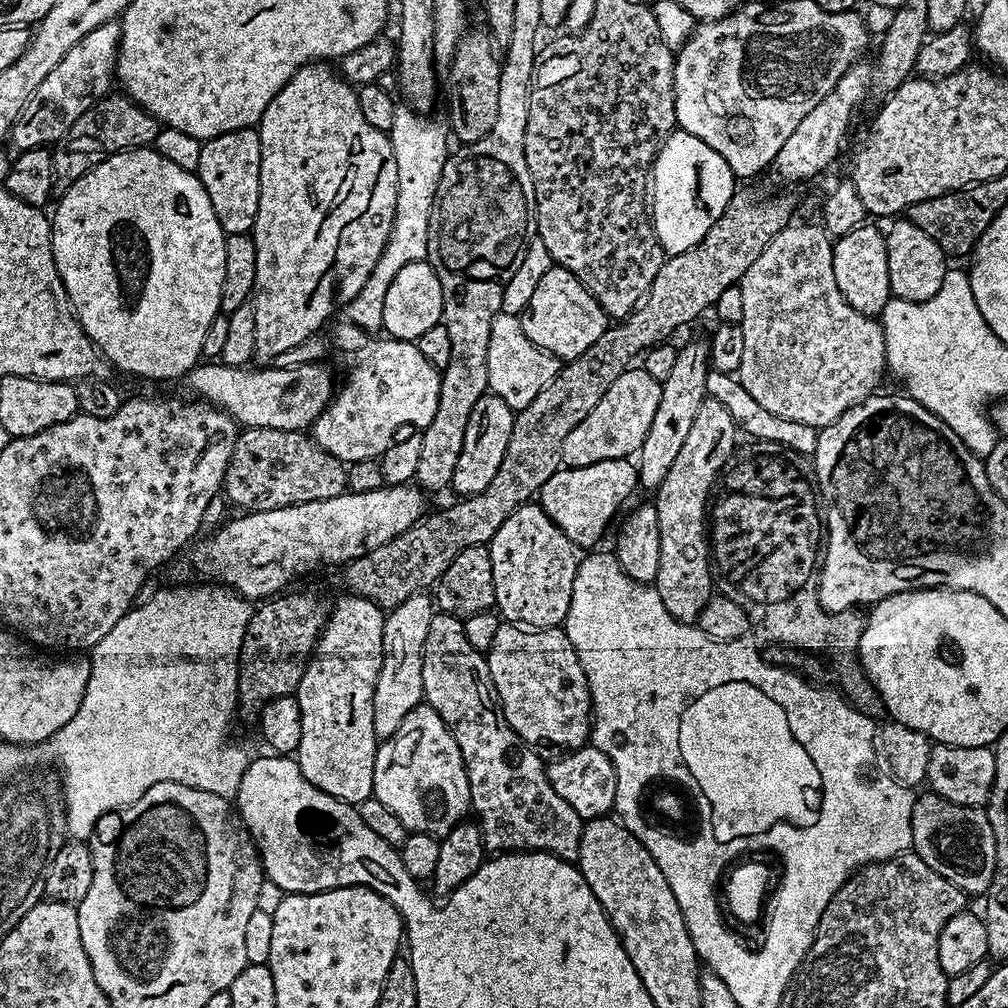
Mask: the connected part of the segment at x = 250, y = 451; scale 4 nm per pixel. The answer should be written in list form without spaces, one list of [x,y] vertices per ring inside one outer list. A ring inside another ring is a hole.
[[[247,428],[237,435],[234,451],[224,472],[222,490],[232,503],[242,506],[241,509],[265,512],[338,497],[347,489],[346,472],[343,461],[322,450],[304,432]]]

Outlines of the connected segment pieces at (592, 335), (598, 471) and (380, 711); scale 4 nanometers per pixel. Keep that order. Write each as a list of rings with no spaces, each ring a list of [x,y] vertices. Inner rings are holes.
[[[559,266],[550,267],[546,274],[542,274],[542,282],[538,282],[534,295],[519,317],[526,338],[562,362],[578,358],[590,346],[594,346],[610,324],[609,317],[605,316],[602,306],[598,306],[590,290],[586,290],[586,286],[582,286],[582,282],[570,270]]]
[[[629,458],[602,459],[588,467],[562,466],[537,493],[544,513],[579,549],[595,547],[614,514],[639,485],[639,467]]]
[[[417,594],[406,598],[398,607],[391,609],[384,618],[384,653],[378,682],[374,686],[374,734],[377,741],[390,740],[396,735],[402,718],[410,714],[424,700],[422,686],[422,662],[426,646],[426,630],[434,615],[431,595]]]

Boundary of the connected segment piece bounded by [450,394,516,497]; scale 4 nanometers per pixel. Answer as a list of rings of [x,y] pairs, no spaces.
[[[485,394],[478,398],[478,402],[474,402],[474,410],[470,410],[470,420],[466,422],[466,436],[462,438],[458,466],[454,466],[451,491],[460,492],[456,494],[461,497],[473,496],[490,486],[494,474],[498,474],[498,466],[502,466],[506,442],[510,442],[510,430],[515,421],[514,409],[506,406],[502,398]]]

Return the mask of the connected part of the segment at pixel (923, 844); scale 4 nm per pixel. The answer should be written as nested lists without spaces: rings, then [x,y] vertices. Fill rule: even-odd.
[[[931,790],[925,793],[912,801],[912,848],[916,855],[969,897],[987,893],[996,865],[994,830],[987,811],[950,802]]]

